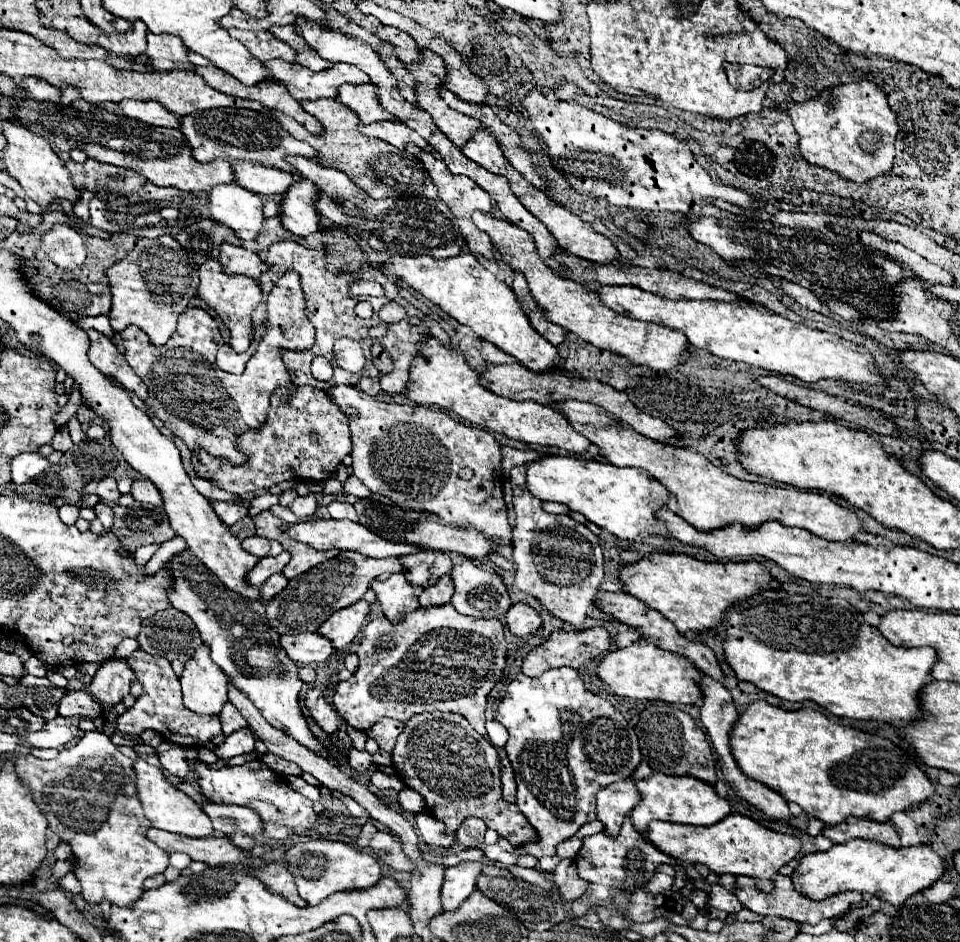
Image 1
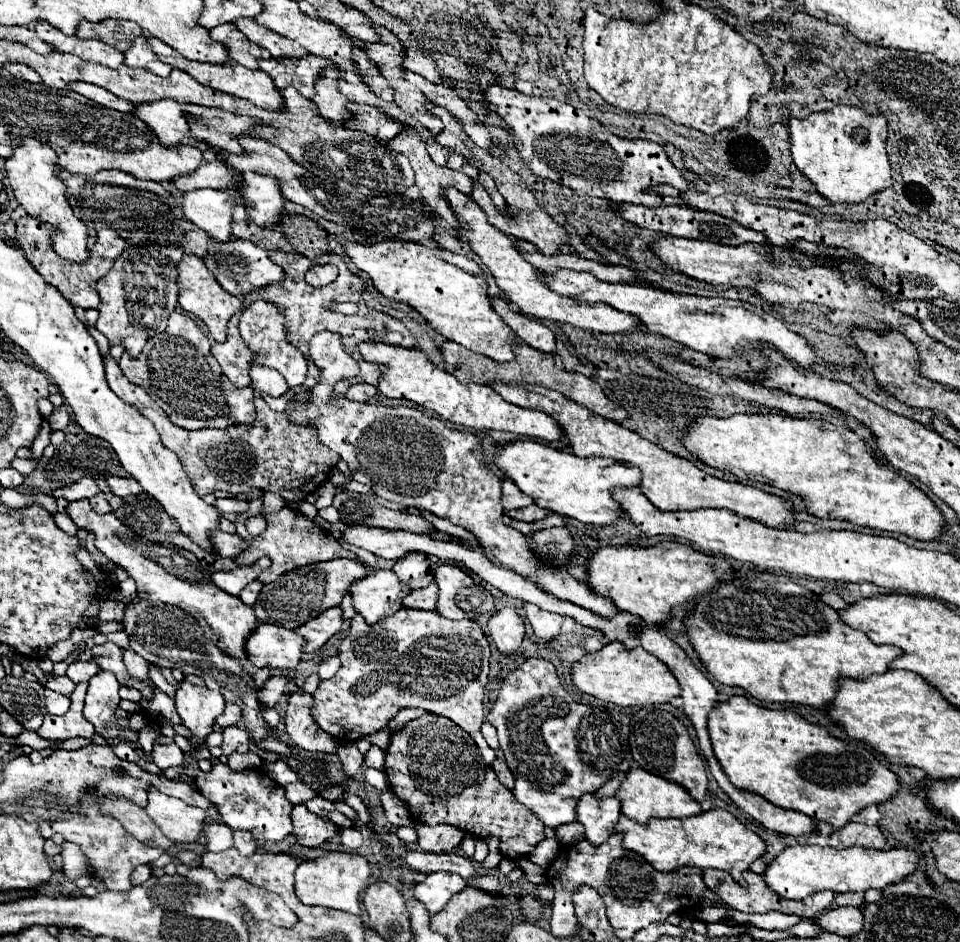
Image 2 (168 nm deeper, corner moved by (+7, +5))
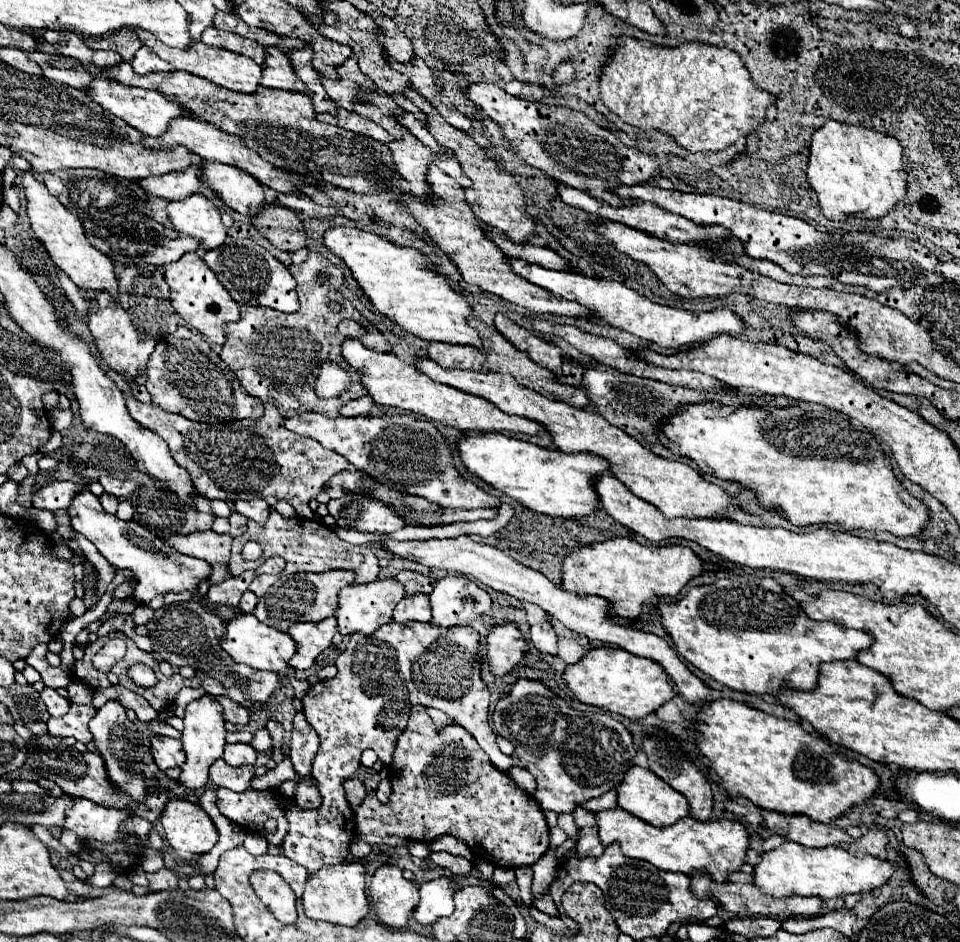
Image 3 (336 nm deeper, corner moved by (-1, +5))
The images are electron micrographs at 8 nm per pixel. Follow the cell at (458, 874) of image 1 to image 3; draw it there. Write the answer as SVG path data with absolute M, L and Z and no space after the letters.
M437 878L425 882L419 888L419 904L413 910L415 922L427 926L437 922L443 916L453 914L453 894L457 890L457 882L451 878Z

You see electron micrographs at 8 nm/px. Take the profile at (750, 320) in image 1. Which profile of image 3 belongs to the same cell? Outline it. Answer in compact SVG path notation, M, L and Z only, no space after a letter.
M511 258L511 270L533 282L535 286L541 286L545 290L549 290L551 294L557 294L565 300L573 300L581 306L585 306L589 310L589 318L597 320L601 324L609 324L613 328L625 330L641 340L649 340L661 348L687 348L687 346L697 346L707 342L713 336L719 334L741 334L745 330L745 326L741 324L739 316L735 316L731 310L727 308L717 308L711 312L687 312L687 310L677 310L677 308L669 308L669 306L661 306L651 302L645 296L639 296L637 292L633 292L631 288L619 284L619 282L609 282L609 280L601 280L601 278L589 278L589 276L581 276L581 274L573 274L567 270L547 270L543 266L537 264L529 264L525 260L517 260Z

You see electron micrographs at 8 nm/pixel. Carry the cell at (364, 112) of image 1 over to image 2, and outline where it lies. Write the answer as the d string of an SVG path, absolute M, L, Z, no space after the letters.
M329 66L325 68L325 72L321 74L315 90L315 98L313 102L319 106L319 114L323 118L329 120L349 120L353 118L353 112L347 108L349 106L349 98L345 98L339 90L337 90L337 78L341 74L337 74L337 68Z

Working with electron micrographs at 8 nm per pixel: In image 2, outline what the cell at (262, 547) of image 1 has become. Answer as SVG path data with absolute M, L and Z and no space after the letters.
M215 530L215 532L211 534L211 540L213 540L215 552L217 552L219 556L229 556L229 558L233 558L233 556L239 556L239 554L247 548L247 542L245 542L241 536L237 536L237 534L225 534L225 532L221 532L221 530Z

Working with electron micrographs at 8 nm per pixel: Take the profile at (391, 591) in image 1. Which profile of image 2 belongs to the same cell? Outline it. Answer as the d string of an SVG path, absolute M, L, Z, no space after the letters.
M377 570L375 574L353 582L349 592L353 594L357 614L361 614L367 624L377 624L401 608L409 590L411 588L405 586L391 570Z

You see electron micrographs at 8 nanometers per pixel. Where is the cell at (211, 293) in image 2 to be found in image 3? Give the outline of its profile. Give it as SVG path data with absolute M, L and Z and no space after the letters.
M183 254L177 262L171 262L163 268L163 278L169 286L169 298L173 310L195 330L199 330L203 336L209 338L209 342L221 346L225 342L223 324L237 322L239 316L239 304L229 296L229 292L223 288L223 284L217 280L217 276L207 268L207 264L195 254Z

